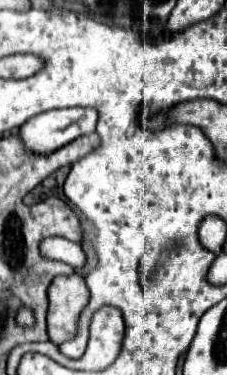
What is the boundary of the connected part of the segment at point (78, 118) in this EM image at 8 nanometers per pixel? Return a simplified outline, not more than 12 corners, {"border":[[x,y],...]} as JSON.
{"border":[[52,109],[20,127],[28,151],[50,153],[96,131],[94,109]]}

